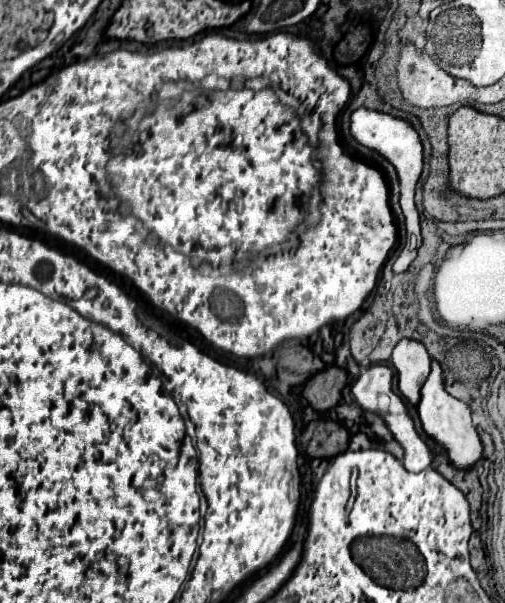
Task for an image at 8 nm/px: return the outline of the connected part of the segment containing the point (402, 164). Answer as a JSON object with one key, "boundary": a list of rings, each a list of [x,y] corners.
{"boundary":[[[356,108],[350,116],[350,134],[358,144],[378,152],[396,168],[396,174],[400,180],[400,208],[406,218],[406,234],[408,234],[408,238],[418,240],[420,218],[418,218],[418,210],[414,206],[414,190],[416,190],[416,182],[418,182],[422,166],[424,166],[424,156],[422,156],[422,144],[420,144],[416,130],[406,120],[394,118],[390,114],[368,110],[368,108]]]}

